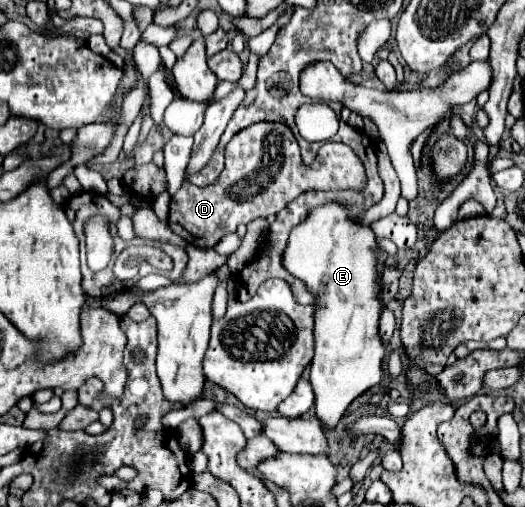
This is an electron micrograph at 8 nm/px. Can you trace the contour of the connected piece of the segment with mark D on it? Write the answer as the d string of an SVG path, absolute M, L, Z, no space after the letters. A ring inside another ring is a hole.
M261 122L237 132L225 146L225 168L221 176L205 186L183 184L171 200L169 228L181 240L197 248L211 248L223 236L257 216L271 216L283 210L293 198L307 190L361 190L365 188L365 166L347 144L329 142L319 150L311 168L301 164L299 144L285 124Z

